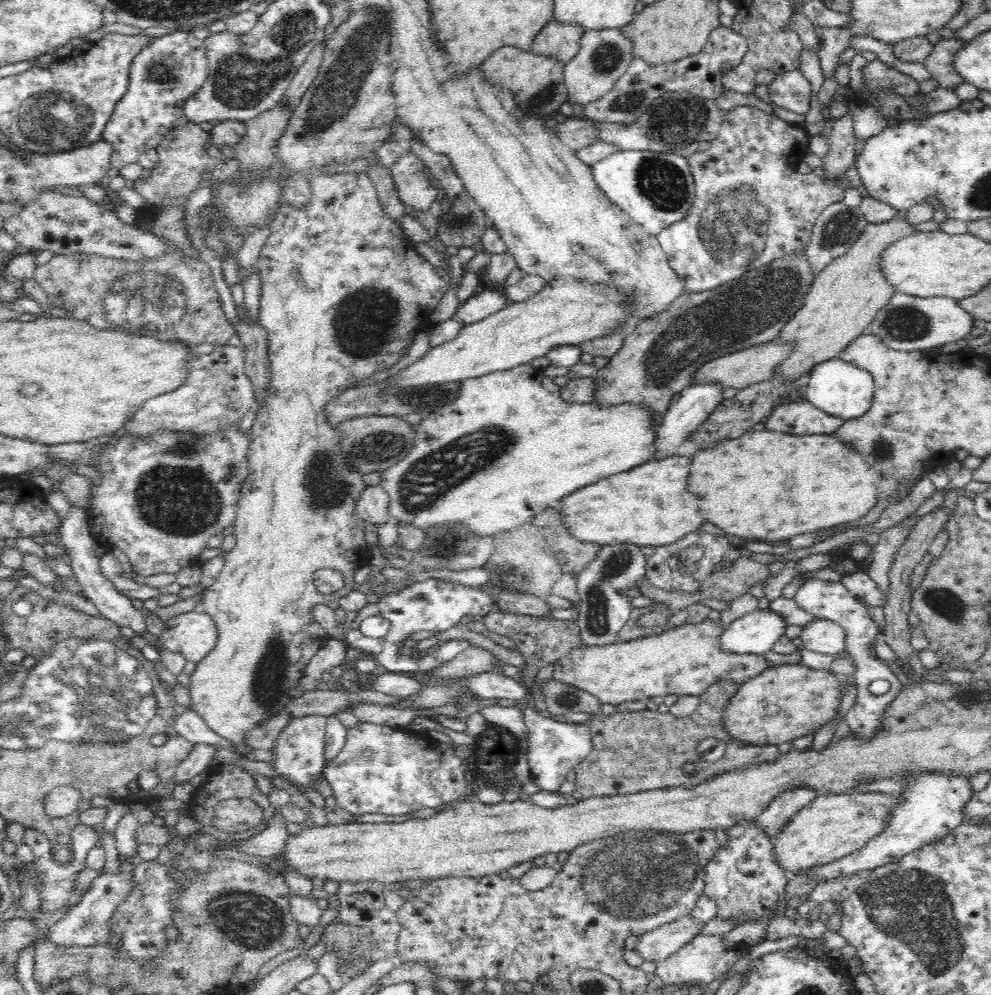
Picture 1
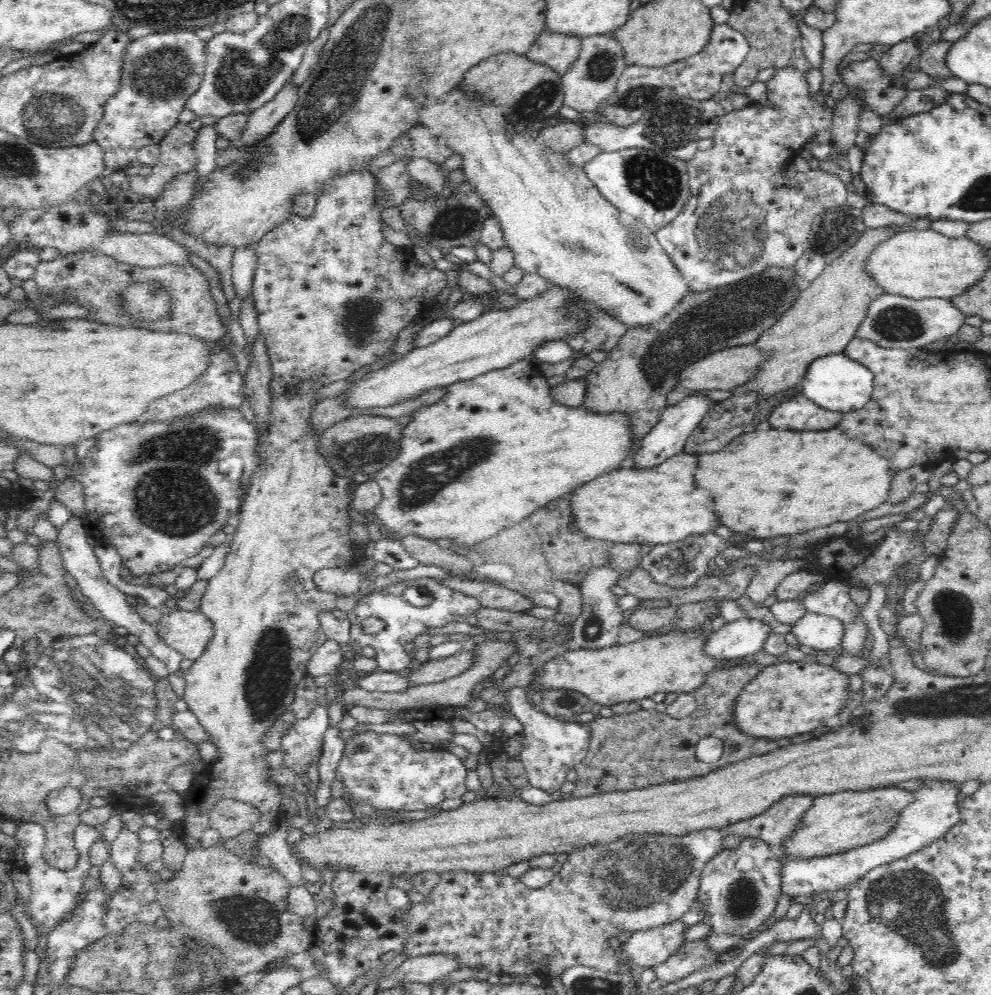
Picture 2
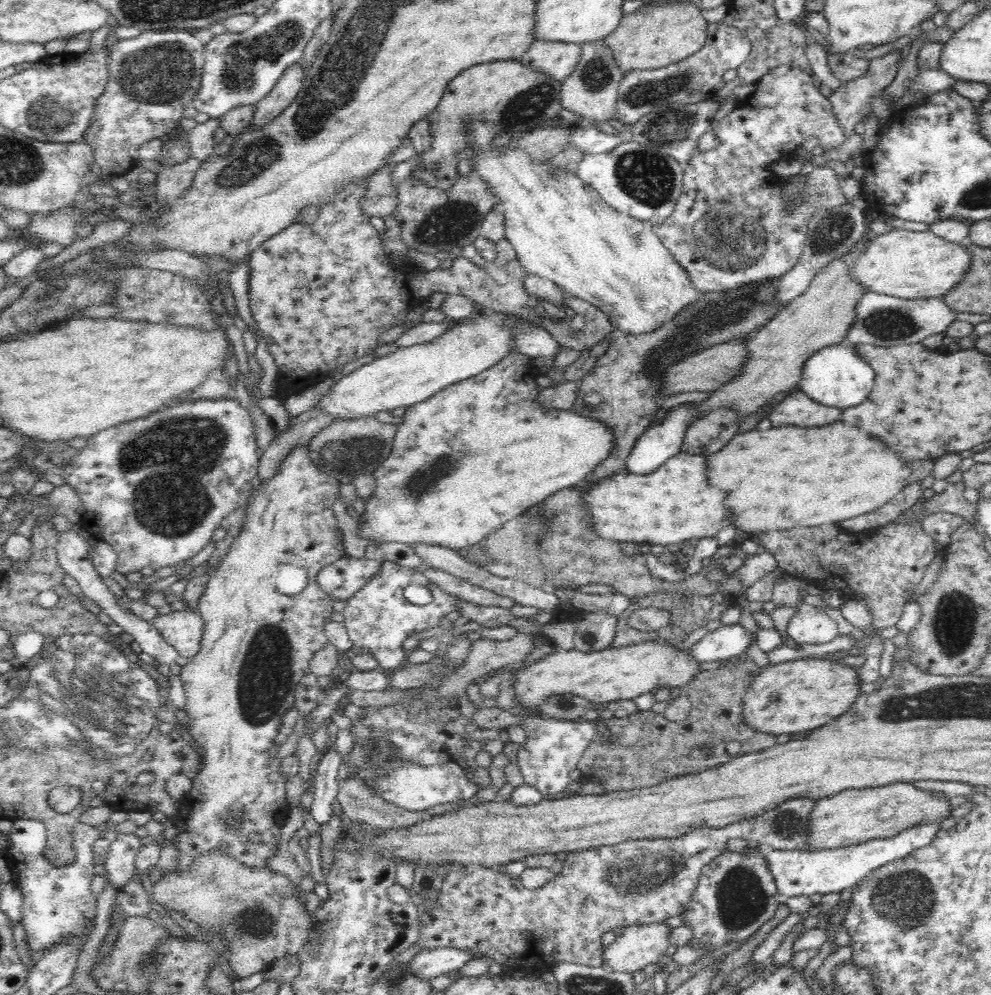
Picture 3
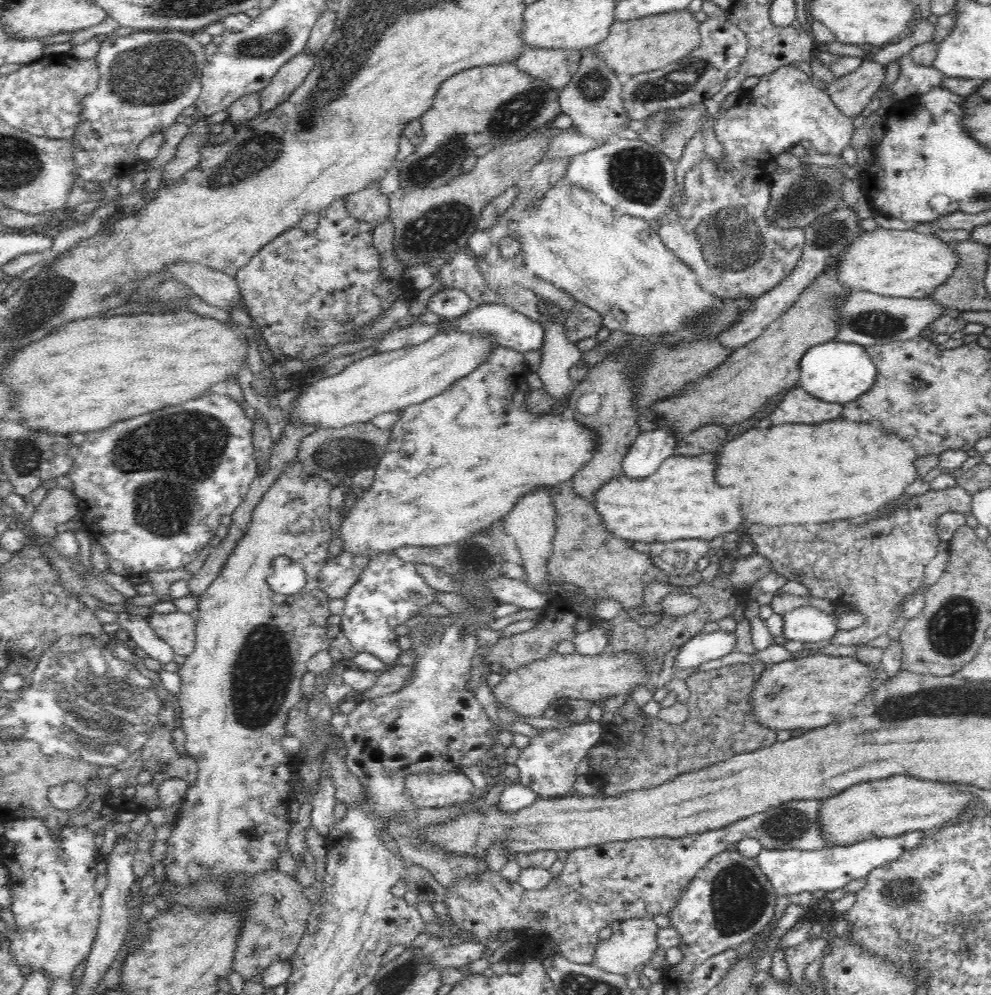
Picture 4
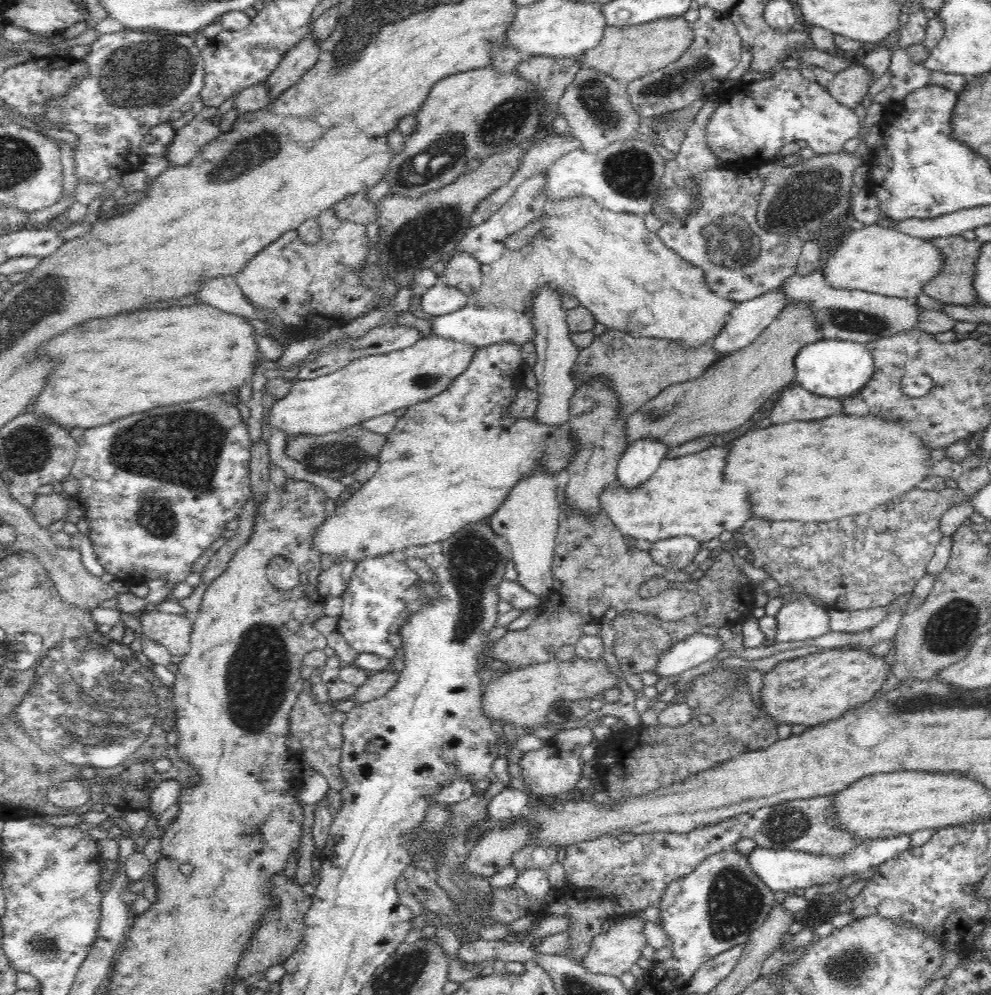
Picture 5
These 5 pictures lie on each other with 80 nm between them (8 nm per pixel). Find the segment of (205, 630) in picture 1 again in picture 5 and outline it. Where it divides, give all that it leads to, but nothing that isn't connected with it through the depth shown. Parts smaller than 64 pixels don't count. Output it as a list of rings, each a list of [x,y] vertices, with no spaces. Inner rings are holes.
[[[154,609],[142,612],[139,616],[143,638],[163,644],[175,660],[181,659],[189,651],[193,631],[191,615],[168,614]]]

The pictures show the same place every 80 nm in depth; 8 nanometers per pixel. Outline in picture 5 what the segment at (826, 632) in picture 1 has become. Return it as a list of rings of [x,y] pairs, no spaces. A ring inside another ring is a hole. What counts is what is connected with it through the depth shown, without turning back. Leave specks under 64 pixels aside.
[[[811,599],[785,602],[775,617],[775,642],[810,640],[830,631],[830,619],[826,609]]]

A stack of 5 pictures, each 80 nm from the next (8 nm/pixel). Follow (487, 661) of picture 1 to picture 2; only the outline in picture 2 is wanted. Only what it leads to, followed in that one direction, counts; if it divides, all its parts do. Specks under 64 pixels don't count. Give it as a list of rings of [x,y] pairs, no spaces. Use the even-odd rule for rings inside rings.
[[[471,645],[464,647],[463,650],[450,655],[442,660],[429,660],[425,663],[418,663],[414,670],[408,672],[406,679],[414,685],[432,684],[443,682],[450,678],[462,675],[462,672],[470,670],[470,666],[476,660]]]

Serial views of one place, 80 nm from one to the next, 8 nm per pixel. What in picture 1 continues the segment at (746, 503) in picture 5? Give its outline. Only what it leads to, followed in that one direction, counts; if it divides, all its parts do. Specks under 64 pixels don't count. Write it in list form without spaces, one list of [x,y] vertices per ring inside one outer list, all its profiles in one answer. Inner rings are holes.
[[[672,456],[583,486],[557,503],[564,525],[576,539],[600,546],[630,543],[639,547],[657,547],[672,544],[706,524],[700,514],[702,500],[688,492],[690,464],[692,458],[688,456]]]

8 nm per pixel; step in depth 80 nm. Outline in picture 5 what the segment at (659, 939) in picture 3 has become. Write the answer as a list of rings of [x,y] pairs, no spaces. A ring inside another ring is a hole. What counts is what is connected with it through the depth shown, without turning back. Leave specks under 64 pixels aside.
[[[625,917],[622,922],[611,923],[606,933],[596,935],[590,942],[590,950],[583,957],[581,964],[588,972],[620,977],[634,963],[643,963],[642,950],[648,945],[644,936],[644,923],[637,917]]]

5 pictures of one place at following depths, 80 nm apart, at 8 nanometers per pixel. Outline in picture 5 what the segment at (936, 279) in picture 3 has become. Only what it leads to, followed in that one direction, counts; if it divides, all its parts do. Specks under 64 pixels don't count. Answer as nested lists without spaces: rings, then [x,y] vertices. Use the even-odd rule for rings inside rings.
[[[866,225],[848,232],[844,240],[824,257],[820,271],[835,289],[863,290],[886,297],[915,300],[923,286],[940,272],[944,257],[932,242],[893,228]]]

